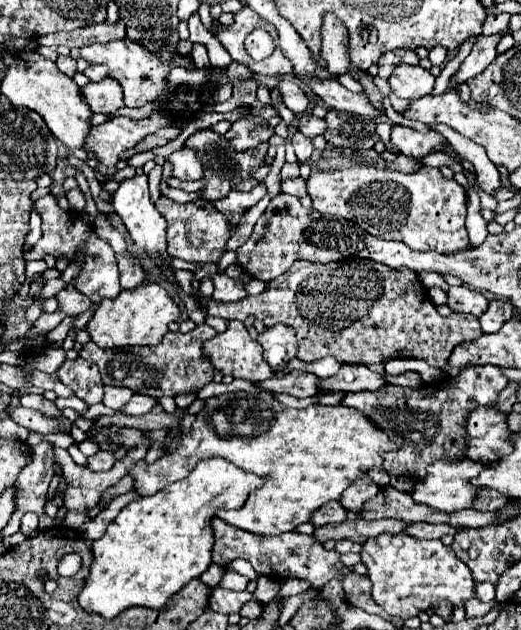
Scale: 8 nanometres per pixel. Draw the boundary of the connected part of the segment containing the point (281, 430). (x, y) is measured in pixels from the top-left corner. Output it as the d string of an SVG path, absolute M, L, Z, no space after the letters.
M239 391L207 399L205 409L197 413L197 421L183 437L177 451L165 453L153 465L139 461L129 473L141 495L153 495L183 479L197 461L223 457L245 471L265 475L267 481L249 495L241 509L217 511L217 517L257 535L277 535L311 521L311 515L323 507L323 503L339 501L341 493L355 479L365 477L371 467L383 465L381 453L395 449L397 445L389 435L353 407L317 403L307 409L283 409L269 393Z

